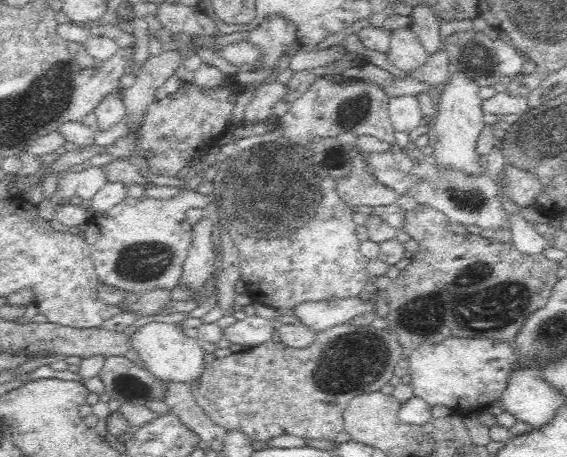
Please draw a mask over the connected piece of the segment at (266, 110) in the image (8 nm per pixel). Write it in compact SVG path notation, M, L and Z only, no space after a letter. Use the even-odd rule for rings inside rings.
M276 80L274 82L260 84L255 88L251 100L246 105L245 120L242 124L257 123L269 119L273 115L274 106L278 102L283 101L285 97L286 84L279 83Z

